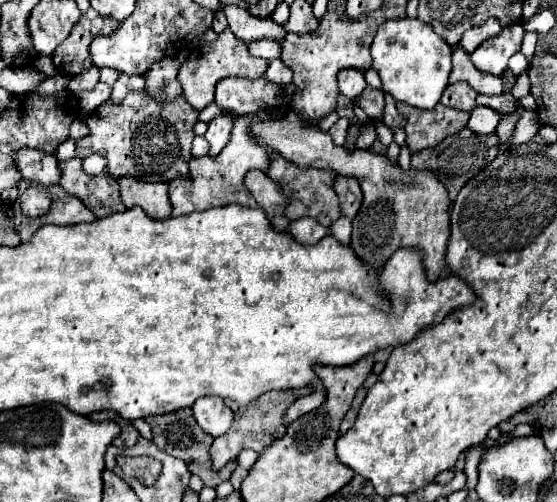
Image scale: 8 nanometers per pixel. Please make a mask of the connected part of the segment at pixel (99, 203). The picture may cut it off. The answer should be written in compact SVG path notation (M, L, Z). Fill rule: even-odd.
M78 156L60 160L60 170L60 186L70 194L76 194L98 218L126 210L118 194L118 182L110 174L88 176L82 170L82 160Z

